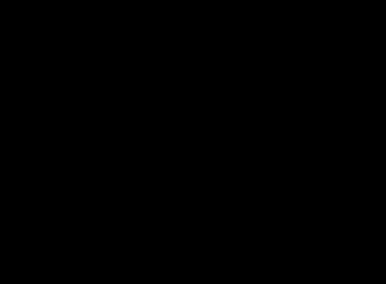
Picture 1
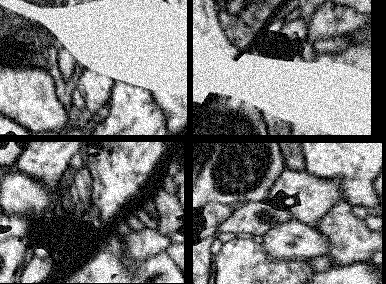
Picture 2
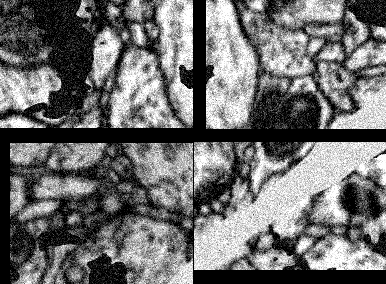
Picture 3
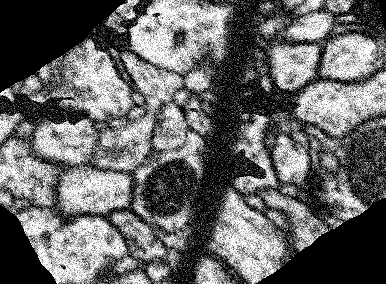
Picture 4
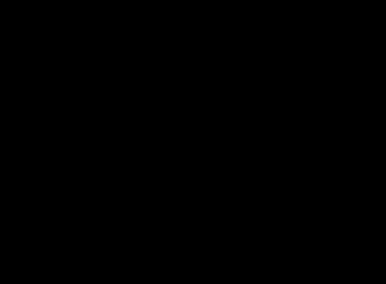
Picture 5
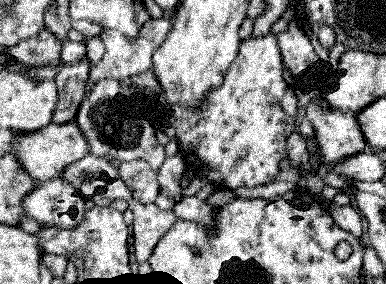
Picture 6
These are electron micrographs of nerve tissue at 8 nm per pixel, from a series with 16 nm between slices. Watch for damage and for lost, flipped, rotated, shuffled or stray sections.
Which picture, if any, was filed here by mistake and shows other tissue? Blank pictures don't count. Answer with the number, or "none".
none

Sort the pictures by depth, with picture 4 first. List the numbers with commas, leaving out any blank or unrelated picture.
4, 6, 2, 3

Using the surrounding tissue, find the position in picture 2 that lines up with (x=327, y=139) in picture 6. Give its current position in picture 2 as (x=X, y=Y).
(x=55, y=165)

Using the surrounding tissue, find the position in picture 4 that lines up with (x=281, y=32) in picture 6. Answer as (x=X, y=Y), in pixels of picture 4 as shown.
(x=286, y=184)

